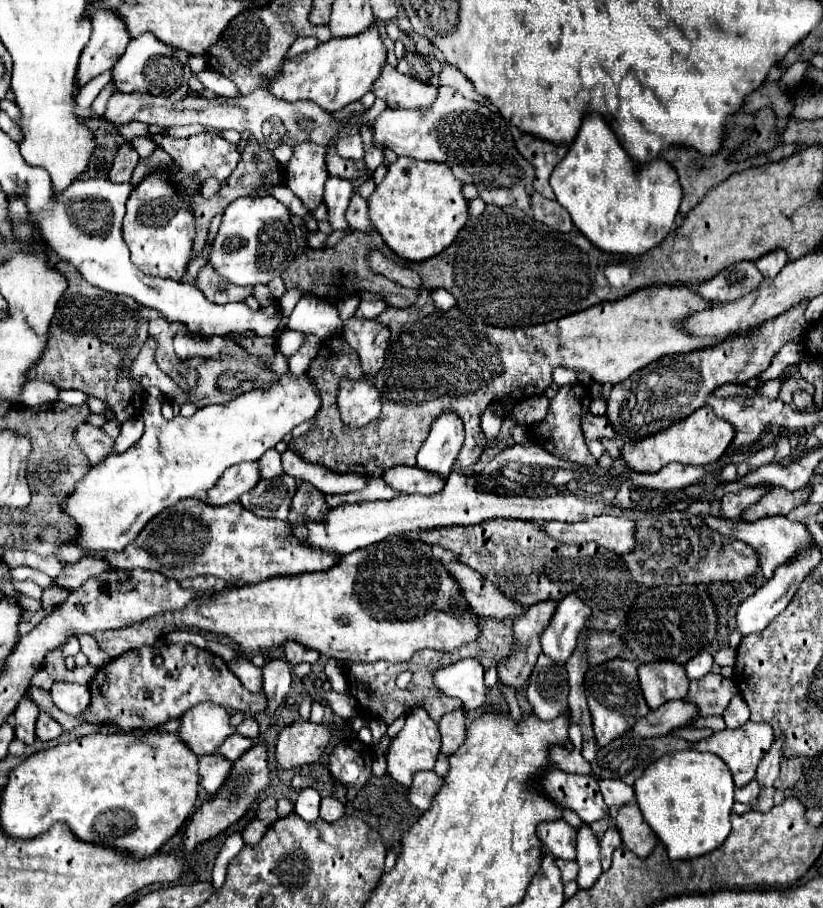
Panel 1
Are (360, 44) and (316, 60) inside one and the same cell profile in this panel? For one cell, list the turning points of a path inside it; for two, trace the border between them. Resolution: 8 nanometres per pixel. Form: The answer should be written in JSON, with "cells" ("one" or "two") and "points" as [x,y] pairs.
{"cells":"one","points":[[340,54]]}

